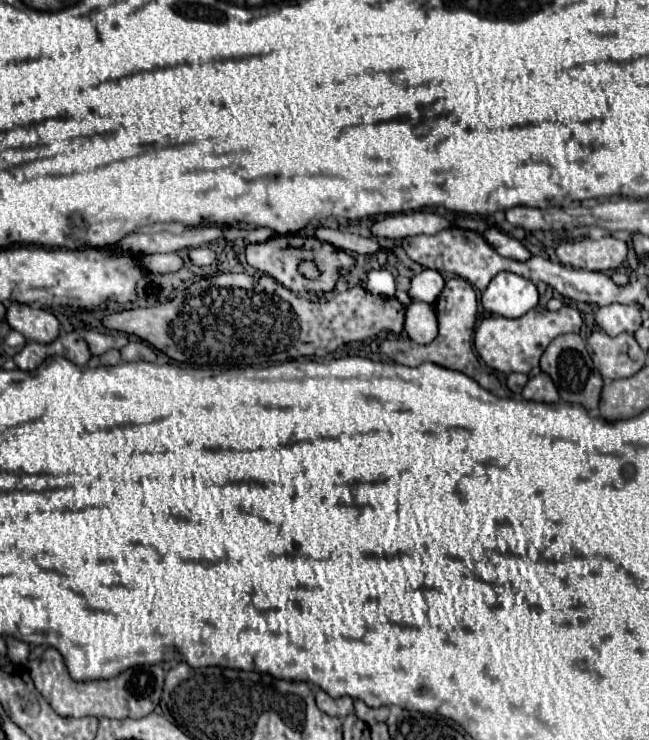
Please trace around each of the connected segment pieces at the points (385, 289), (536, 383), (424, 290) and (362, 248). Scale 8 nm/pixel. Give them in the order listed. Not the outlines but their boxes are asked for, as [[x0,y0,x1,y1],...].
[[366,270,396,296],[522,372,560,402],[408,270,444,302],[314,226,380,254]]

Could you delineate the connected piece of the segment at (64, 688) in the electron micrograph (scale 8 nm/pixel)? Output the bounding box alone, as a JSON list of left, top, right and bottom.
[28,648,164,718]

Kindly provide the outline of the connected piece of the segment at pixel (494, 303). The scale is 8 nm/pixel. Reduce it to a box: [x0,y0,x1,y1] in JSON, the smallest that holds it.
[482,272,538,318]

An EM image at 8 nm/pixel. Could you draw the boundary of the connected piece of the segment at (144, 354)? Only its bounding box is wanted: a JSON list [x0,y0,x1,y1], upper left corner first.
[122,342,156,362]

